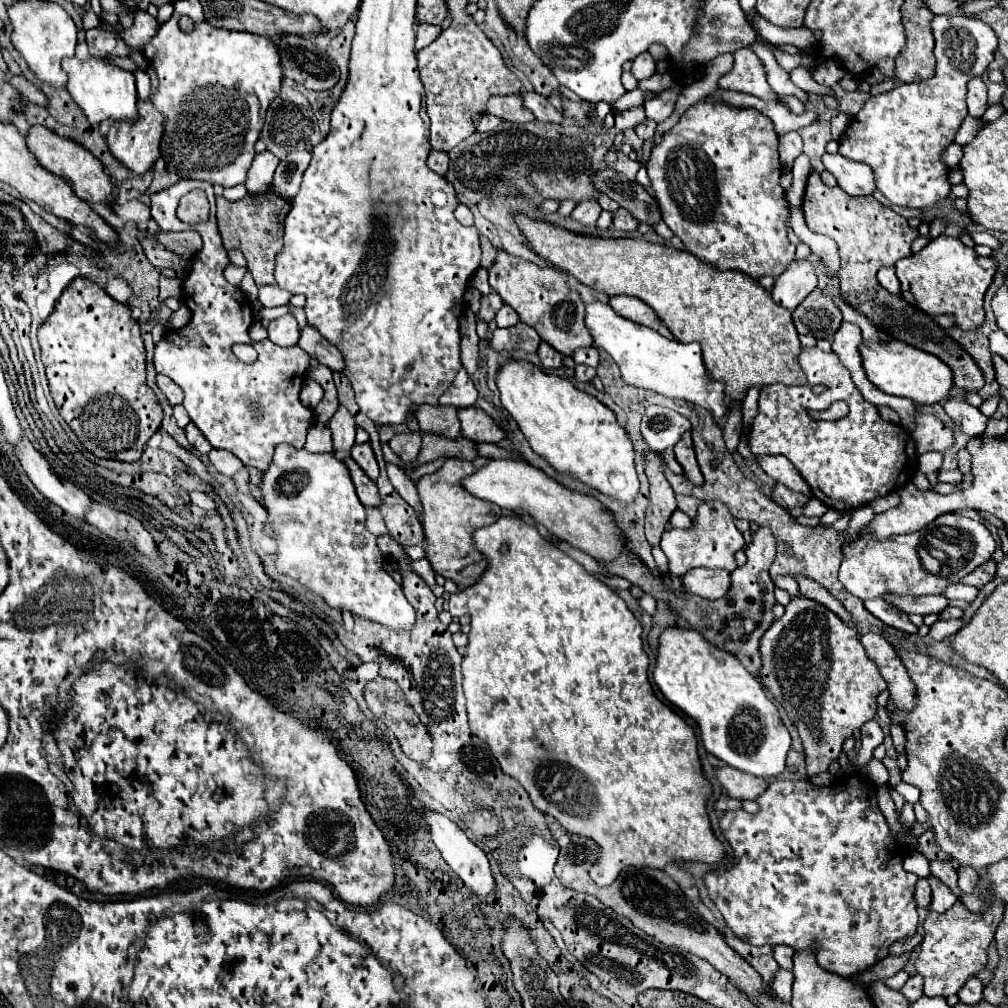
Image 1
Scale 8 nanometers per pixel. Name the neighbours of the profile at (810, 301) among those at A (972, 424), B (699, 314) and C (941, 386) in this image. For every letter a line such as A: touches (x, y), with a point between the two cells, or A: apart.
A: apart
B: touches (793, 323)
C: touches (838, 308)

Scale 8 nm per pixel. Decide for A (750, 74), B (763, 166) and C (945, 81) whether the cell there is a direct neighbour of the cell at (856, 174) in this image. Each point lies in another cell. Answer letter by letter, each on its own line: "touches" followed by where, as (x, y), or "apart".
A: apart
B: apart
C: touches (862, 162)

